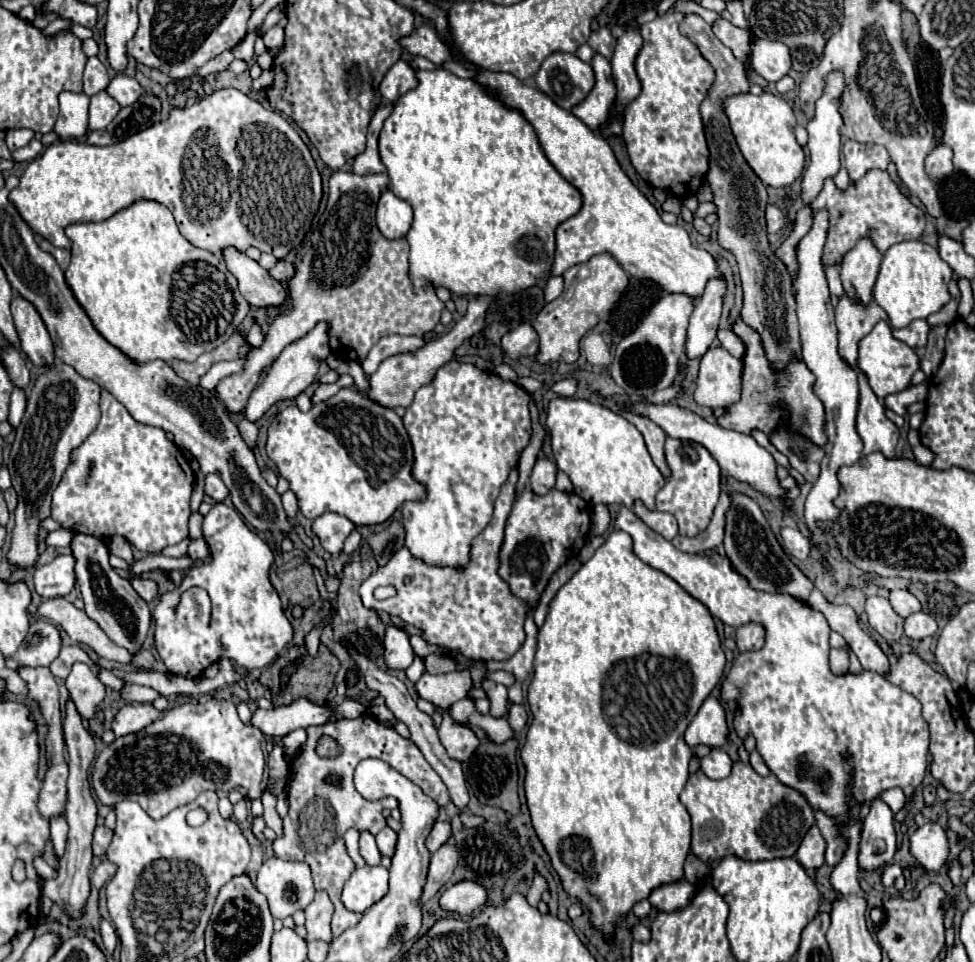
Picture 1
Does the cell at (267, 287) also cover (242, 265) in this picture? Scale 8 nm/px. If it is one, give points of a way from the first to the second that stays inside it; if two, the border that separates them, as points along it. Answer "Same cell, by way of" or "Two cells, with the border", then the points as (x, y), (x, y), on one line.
Same cell, by way of (256, 285)

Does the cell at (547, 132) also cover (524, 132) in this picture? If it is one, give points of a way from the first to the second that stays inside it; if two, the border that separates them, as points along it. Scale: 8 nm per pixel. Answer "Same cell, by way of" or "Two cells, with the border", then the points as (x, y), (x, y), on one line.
Two cells, with the border (491, 89), (497, 95), (497, 98), (500, 98), (508, 107), (521, 111), (522, 115), (534, 126), (546, 157), (556, 167), (558, 173), (569, 183)

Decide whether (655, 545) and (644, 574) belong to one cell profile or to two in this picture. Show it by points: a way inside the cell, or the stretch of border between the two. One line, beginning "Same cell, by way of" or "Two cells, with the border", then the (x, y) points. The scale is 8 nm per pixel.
Two cells, with the border (619, 530), (625, 531), (632, 537), (631, 550), (638, 559), (641, 559), (646, 565), (666, 573), (668, 577), (674, 579), (682, 587)

